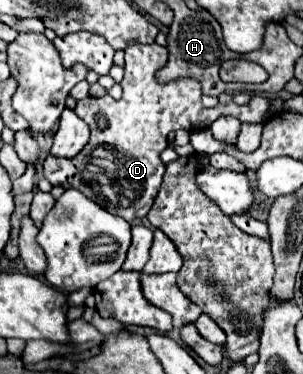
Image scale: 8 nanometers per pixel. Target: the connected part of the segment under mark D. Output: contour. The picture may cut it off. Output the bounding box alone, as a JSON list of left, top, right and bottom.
[43,42,271,222]

